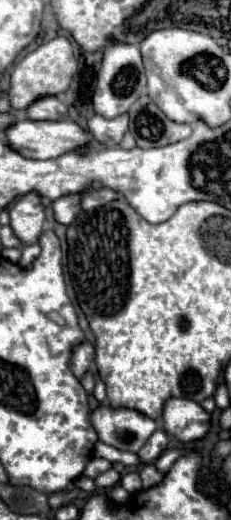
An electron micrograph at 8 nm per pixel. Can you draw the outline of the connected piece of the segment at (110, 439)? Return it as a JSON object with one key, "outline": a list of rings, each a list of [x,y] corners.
{"outline":[[[98,405],[90,413],[90,423],[98,433],[98,439],[106,445],[136,453],[148,437],[158,429],[158,423],[140,411]]]}

